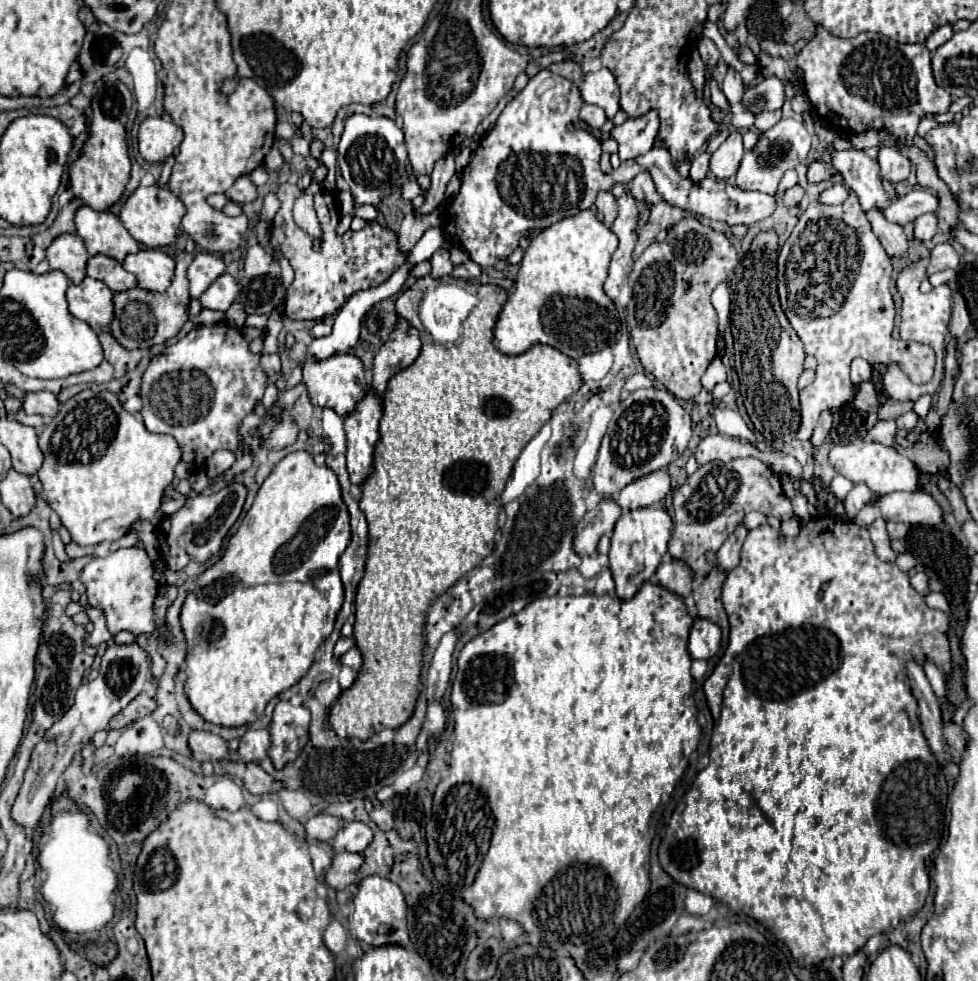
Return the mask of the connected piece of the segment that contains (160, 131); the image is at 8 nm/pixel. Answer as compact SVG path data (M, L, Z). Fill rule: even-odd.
M148 116L138 130L138 150L146 162L164 162L180 146L184 134L166 116Z

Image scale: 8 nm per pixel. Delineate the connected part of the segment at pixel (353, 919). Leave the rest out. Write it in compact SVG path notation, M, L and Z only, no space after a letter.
M366 876L358 884L352 896L354 912L348 916L348 930L356 940L362 940L370 946L384 946L388 942L400 942L400 946L408 946L408 928L406 928L406 902L402 890L382 876Z

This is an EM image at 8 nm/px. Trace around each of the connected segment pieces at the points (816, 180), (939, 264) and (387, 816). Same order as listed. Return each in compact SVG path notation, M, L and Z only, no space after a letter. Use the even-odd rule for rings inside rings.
M816 160L816 162L812 162L808 166L808 184L820 184L826 178L828 178L828 170L826 170L826 166L822 162Z
M944 242L944 244L938 244L932 250L932 260L930 260L930 266L928 266L928 274L942 272L942 270L956 268L956 266L958 266L958 254L952 248L952 244Z
M378 806L378 808L372 808L370 812L370 818L382 828L382 830L392 830L394 828L394 818L392 818L392 812L388 812L384 806Z

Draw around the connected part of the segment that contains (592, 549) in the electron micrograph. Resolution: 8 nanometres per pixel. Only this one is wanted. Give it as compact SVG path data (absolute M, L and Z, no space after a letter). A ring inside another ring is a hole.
M614 500L598 502L598 506L584 514L574 530L572 548L578 556L592 556L596 554L598 540L614 530L614 524L620 518L620 506Z

